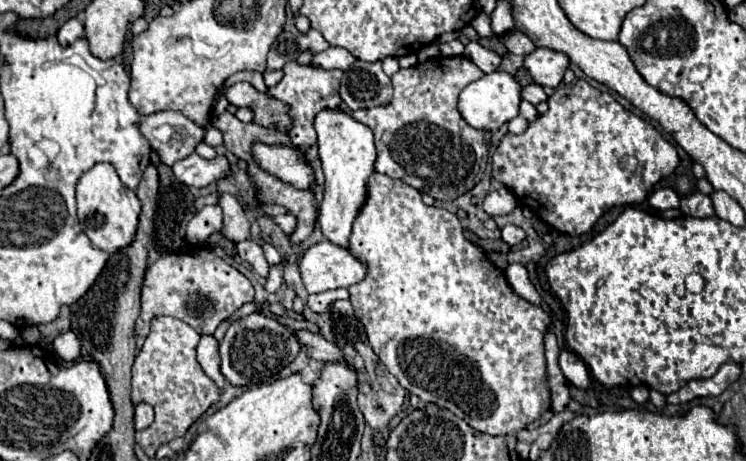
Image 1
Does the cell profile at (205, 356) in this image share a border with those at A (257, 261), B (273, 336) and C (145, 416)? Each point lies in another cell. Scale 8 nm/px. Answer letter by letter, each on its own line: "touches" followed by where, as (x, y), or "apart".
A: apart
B: touches (220, 363)
C: apart

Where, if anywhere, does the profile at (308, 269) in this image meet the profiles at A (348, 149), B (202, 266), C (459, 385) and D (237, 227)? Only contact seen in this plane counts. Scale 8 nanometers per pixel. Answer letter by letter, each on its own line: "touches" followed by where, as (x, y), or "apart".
A: touches (336, 244)
B: apart
C: touches (361, 262)
D: apart

